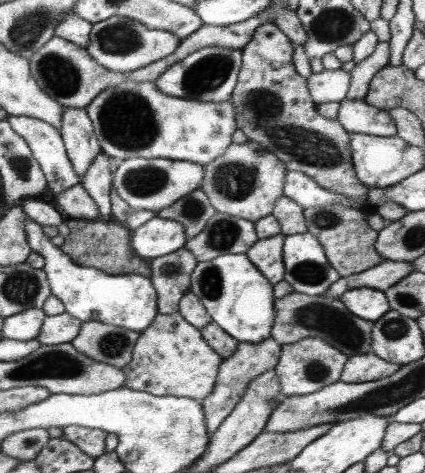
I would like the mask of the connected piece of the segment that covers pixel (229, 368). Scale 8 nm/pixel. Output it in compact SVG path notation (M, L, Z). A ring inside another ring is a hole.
M267 337L264 341L256 344L239 342L236 351L219 365L219 374L214 384L212 393L209 393L201 404L203 405L204 417L209 437L218 429L224 418L234 409L234 406L241 400L251 379L265 371L275 369L281 354L281 343Z

